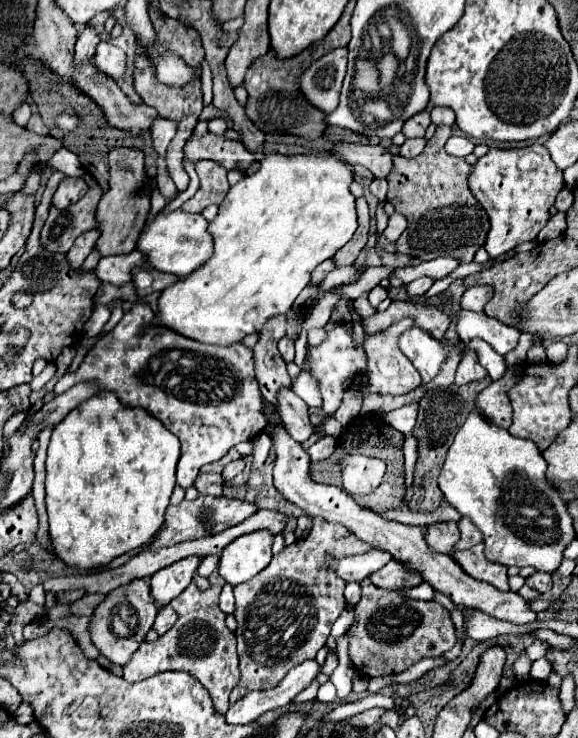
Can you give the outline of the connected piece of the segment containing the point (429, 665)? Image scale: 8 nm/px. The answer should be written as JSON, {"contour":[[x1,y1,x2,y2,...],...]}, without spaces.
{"contour":[[434,657,434,658,425,658,424,660,420,660,416,664,413,664,408,670,391,676,388,676,388,686,392,682,396,683,409,683,414,680,417,680,425,673,431,670,435,670,439,667,446,665,449,661,444,659,443,657]]}

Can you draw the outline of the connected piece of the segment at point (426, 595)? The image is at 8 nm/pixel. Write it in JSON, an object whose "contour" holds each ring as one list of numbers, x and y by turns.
{"contour":[[422,582,422,584,418,584,414,588,408,588,408,590,404,588,400,592,408,598,414,598,414,600,432,600,434,598,434,590,428,586,428,582]]}

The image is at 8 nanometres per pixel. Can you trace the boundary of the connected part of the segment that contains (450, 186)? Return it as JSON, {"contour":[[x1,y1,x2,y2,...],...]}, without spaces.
{"contour":[[438,126,436,134,428,140,422,154,414,156,414,158,394,156,394,166,392,166,392,172,388,174,388,184,390,184,388,202,392,202,396,212,406,216,406,220,408,220,406,232,396,240,396,250,398,252,410,254,410,256,420,258,420,260,434,260,434,258,440,258,440,256,452,256,458,262,468,264,468,262,474,260,476,250,480,246,484,246,490,224,488,224,488,214,484,212,480,202,468,190,468,174,470,174,472,166,466,164,464,158,450,156,444,150,444,144,450,136,452,136,450,126]]}

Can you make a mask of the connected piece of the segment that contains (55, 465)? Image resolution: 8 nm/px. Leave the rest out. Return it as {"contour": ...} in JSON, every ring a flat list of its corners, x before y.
{"contour":[[102,392,100,396,92,396,90,400,82,402,74,410,70,410,64,416,64,420,54,426,50,446,48,446,48,458,46,458,46,510,48,510,50,536,54,540,54,552,58,554,58,558,62,558,70,566,94,568,94,566,108,564,112,558,146,544,160,530,160,526,164,522,164,510,168,508,168,500,170,500,172,490,176,486,178,458,180,458,180,442,178,442,178,438,158,418,148,414,148,410,124,406,120,400,116,400,116,394,112,394,112,392]]}

